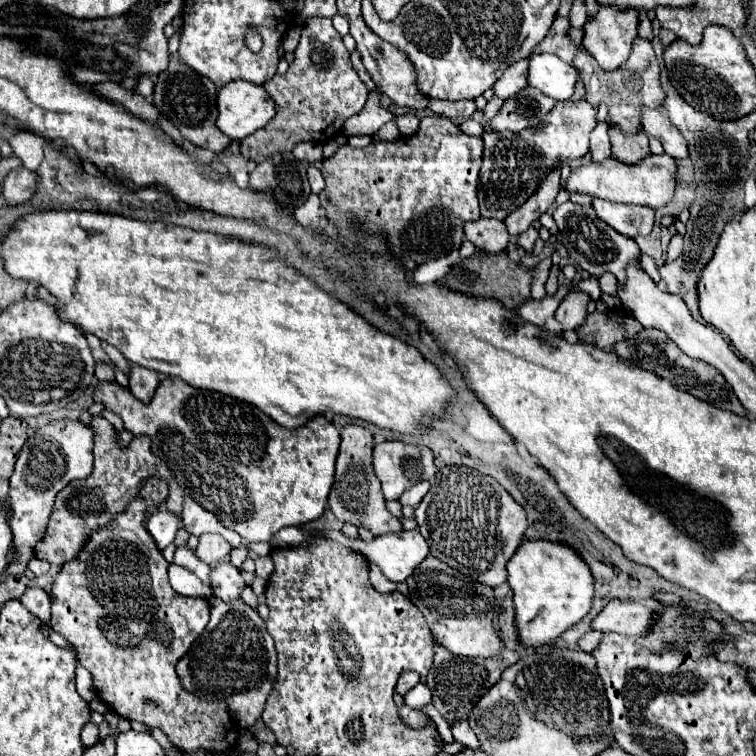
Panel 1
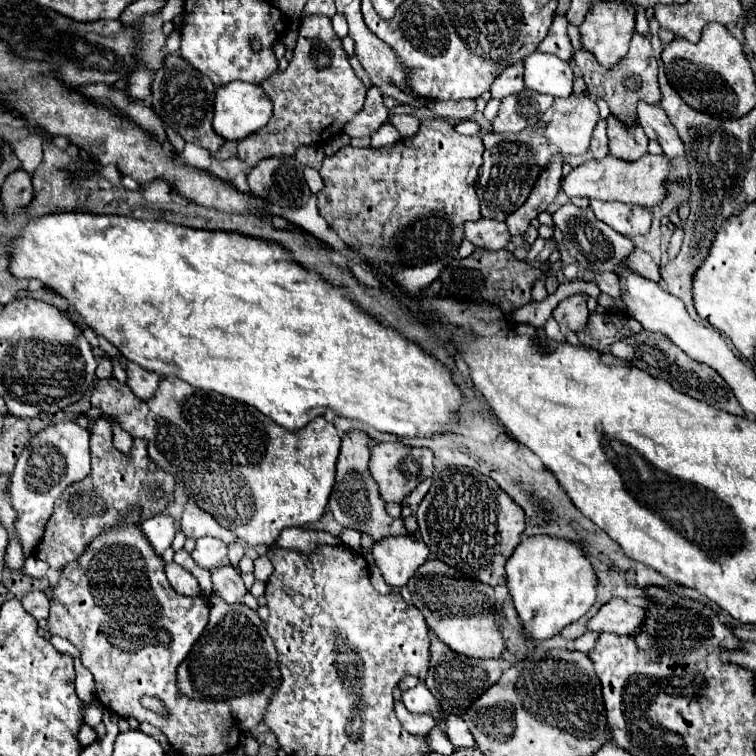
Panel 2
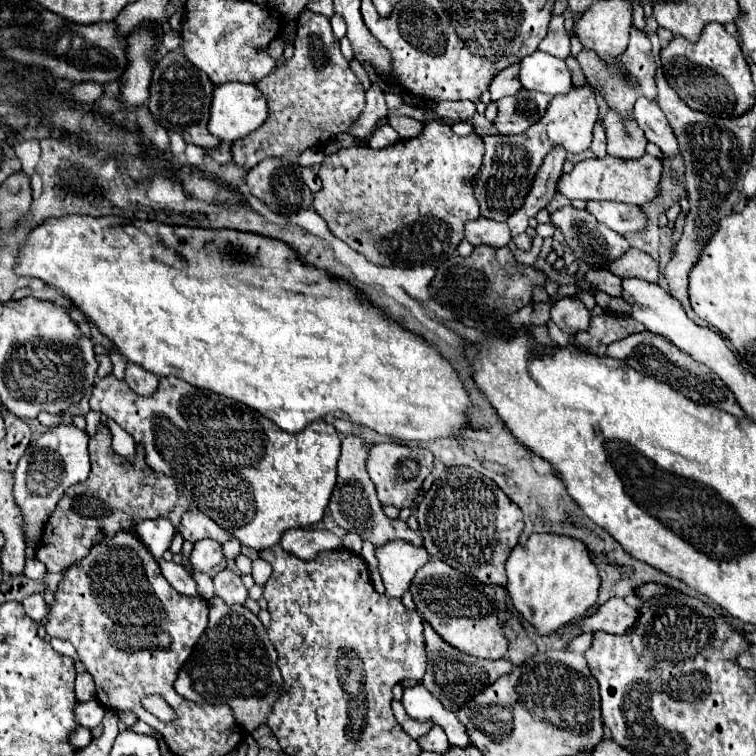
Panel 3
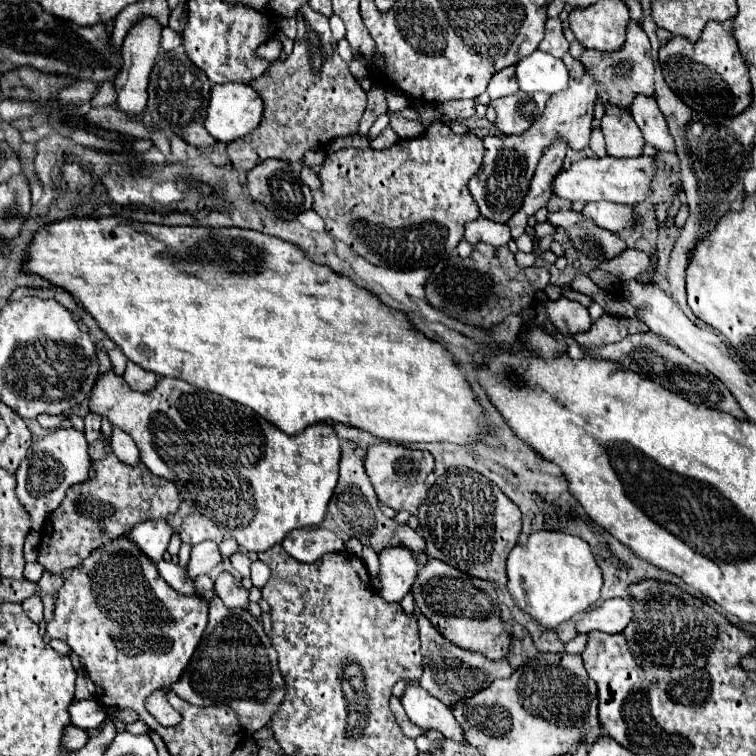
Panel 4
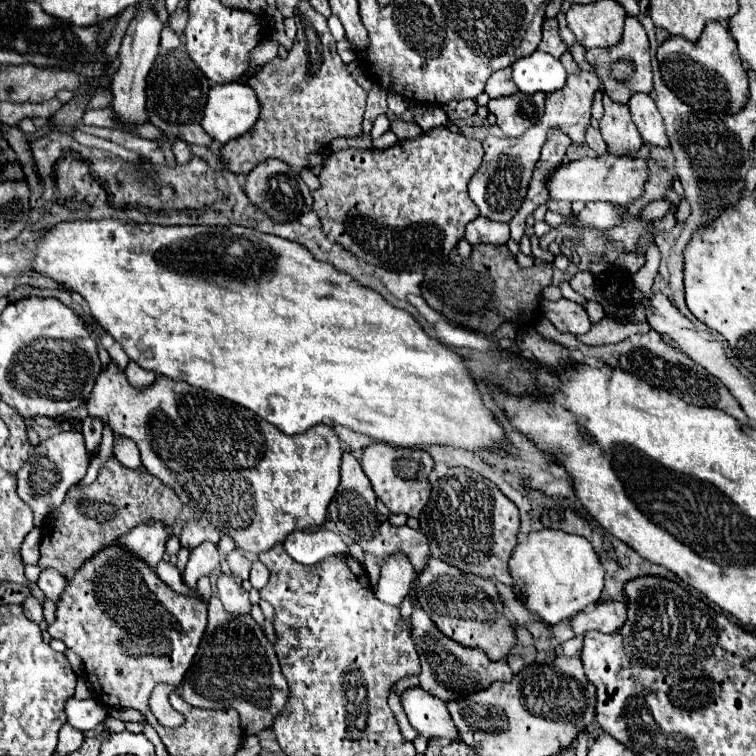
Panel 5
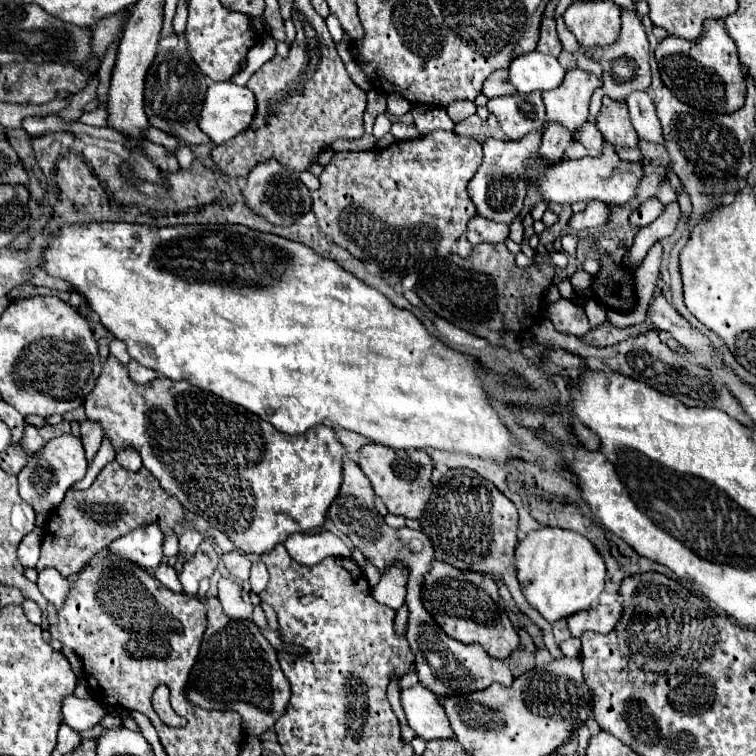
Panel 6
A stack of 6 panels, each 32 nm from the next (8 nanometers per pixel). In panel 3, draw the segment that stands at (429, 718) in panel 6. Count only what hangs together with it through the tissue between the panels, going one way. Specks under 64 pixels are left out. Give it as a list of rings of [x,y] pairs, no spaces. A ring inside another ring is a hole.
[[[416,684],[414,688],[406,688],[402,696],[402,704],[412,718],[432,720],[436,726],[440,726],[446,732],[452,746],[462,746],[462,748],[472,746],[466,726],[456,718],[454,712],[446,710],[440,704],[440,700],[428,694],[422,684]]]

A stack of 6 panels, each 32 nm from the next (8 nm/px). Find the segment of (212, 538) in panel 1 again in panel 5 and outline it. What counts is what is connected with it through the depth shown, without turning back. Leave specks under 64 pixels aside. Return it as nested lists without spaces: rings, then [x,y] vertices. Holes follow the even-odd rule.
[[[202,542],[200,546],[196,546],[192,552],[190,552],[190,560],[186,564],[186,570],[184,570],[184,582],[196,590],[196,582],[200,576],[208,576],[216,566],[220,564],[220,554],[218,554],[218,548],[216,544],[212,542]]]

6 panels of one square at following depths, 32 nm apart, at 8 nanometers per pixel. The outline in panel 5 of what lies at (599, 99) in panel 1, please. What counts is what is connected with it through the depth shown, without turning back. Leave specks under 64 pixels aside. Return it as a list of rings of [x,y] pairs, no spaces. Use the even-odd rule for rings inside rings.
[[[628,16],[626,26],[624,26],[624,40],[616,48],[610,48],[608,52],[598,50],[598,56],[586,56],[586,62],[596,68],[604,94],[608,94],[612,102],[628,104],[634,92],[646,92],[646,94],[652,92],[652,64],[650,64],[648,50],[650,50],[650,44],[648,44],[648,36],[642,24],[636,18]]]

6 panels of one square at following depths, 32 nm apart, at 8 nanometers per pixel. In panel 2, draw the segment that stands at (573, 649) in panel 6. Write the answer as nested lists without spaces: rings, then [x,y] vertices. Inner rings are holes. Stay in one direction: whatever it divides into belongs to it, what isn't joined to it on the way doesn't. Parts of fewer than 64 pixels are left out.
[[[586,632],[584,636],[580,636],[580,638],[572,644],[572,648],[574,648],[574,650],[580,650],[580,652],[590,652],[590,650],[594,648],[598,636],[600,636],[598,632]]]

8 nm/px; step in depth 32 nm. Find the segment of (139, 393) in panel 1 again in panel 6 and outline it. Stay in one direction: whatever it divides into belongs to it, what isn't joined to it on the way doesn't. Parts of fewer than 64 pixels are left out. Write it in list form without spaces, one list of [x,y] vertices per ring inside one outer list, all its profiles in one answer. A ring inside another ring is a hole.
[[[130,360],[130,362],[128,362],[128,376],[130,376],[130,380],[136,382],[136,384],[148,384],[148,382],[152,382],[158,374],[156,374],[154,370],[148,370],[148,368],[140,366],[136,360]]]

